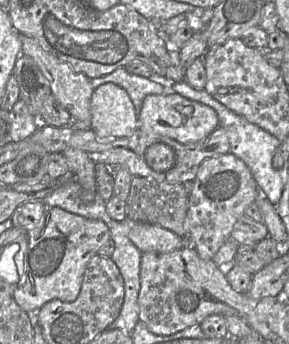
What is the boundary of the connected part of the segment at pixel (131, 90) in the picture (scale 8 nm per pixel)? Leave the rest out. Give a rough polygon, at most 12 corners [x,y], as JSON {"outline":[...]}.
{"outline":[[119,67],[90,79],[94,89],[113,83],[125,89],[137,118],[147,95],[171,93],[160,83]]}

